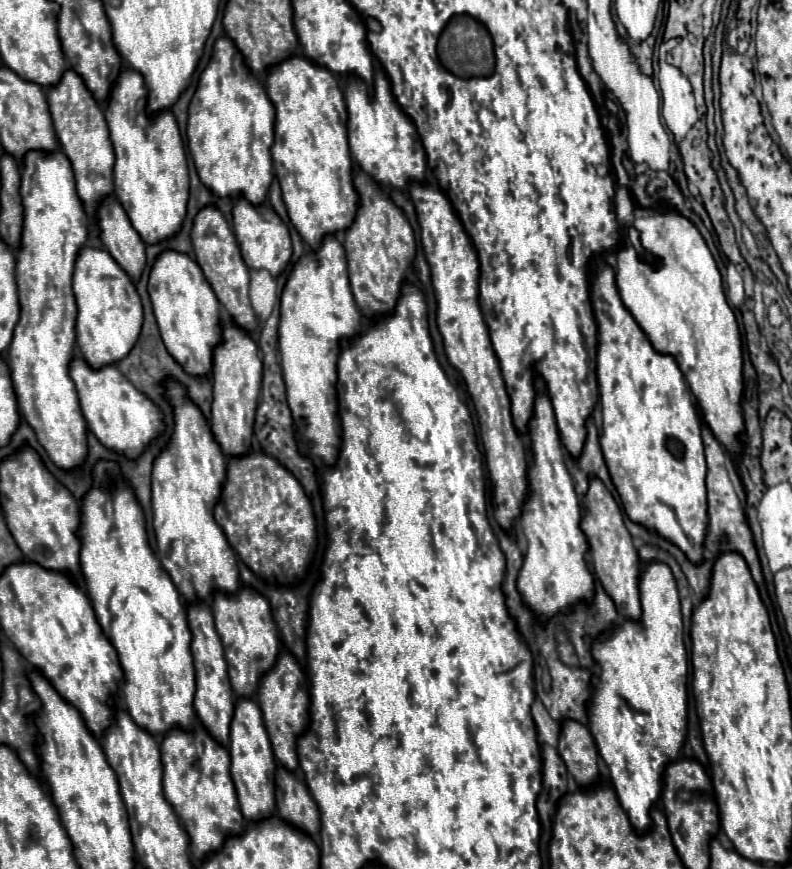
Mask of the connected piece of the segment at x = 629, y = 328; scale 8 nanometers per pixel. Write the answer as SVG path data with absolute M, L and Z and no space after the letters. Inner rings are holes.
M597 260L593 264L595 276L591 282L591 298L593 310L599 326L599 350L597 350L597 382L599 382L599 398L603 412L603 436L599 438L603 456L611 474L611 480L621 496L623 508L631 522L645 526L647 530L659 534L667 542L675 544L683 554L693 562L703 562L703 542L709 526L707 512L707 462L701 438L701 418L693 404L693 394L685 384L685 378L671 356L659 354L649 338L643 334L631 312L623 306L619 298L615 272L611 266ZM677 440L683 448L679 454L669 450L669 442Z

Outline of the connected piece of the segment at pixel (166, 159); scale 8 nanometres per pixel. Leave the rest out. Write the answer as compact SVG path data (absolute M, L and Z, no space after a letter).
M123 70L115 82L115 94L105 108L111 142L115 150L115 198L127 212L131 224L145 244L157 244L179 234L187 216L189 172L183 140L171 110L147 116L147 88L135 70Z

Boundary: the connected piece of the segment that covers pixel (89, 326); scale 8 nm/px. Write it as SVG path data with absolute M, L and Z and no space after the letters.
M85 246L75 264L73 292L77 298L77 350L83 360L95 370L123 360L131 352L131 346L135 346L143 324L141 300L131 278L107 250Z

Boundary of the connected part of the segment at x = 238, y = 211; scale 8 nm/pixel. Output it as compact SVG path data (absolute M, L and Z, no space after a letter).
M237 200L233 208L233 230L243 254L245 264L251 270L267 270L273 278L277 278L291 260L291 238L283 220L273 212L271 206L251 206L247 200Z

